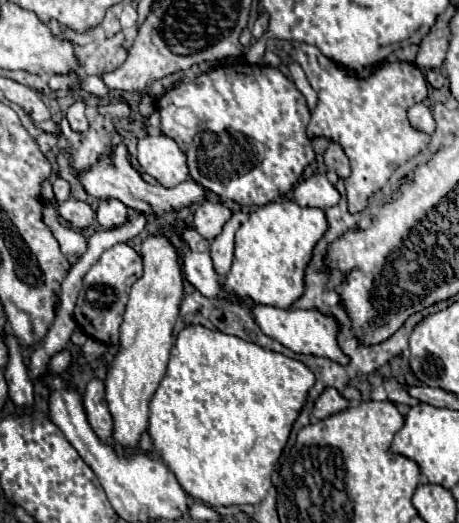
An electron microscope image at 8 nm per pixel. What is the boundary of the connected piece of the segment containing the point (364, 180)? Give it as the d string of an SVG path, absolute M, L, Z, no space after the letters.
M294 43L292 57L300 63L308 83L318 93L318 105L312 111L306 135L308 139L326 137L342 145L352 167L352 175L344 179L348 211L360 213L368 205L368 197L380 191L402 163L416 157L430 143L430 135L412 129L406 117L406 111L414 103L426 99L426 77L414 63L384 61L362 79L308 43Z

